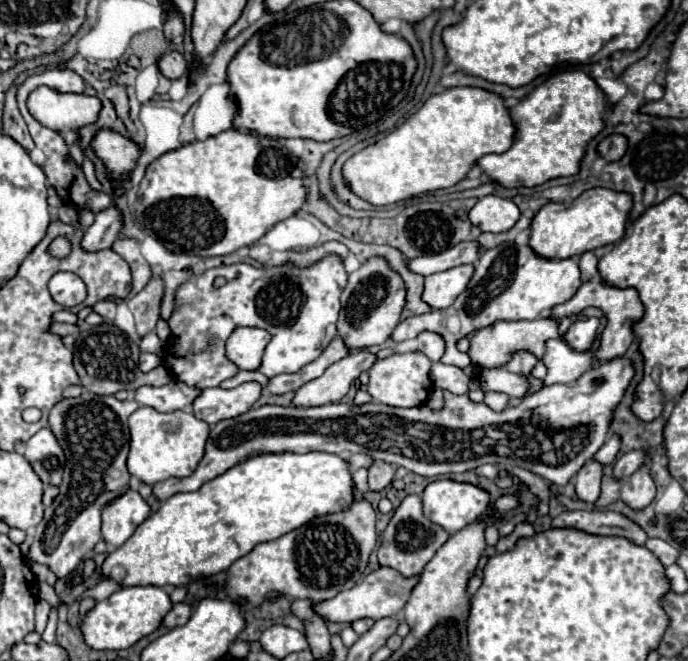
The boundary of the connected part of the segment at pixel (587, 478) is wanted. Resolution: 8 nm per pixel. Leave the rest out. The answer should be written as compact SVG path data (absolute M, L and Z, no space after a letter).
M587 460L577 472L575 490L583 502L595 502L601 492L601 464L597 460Z

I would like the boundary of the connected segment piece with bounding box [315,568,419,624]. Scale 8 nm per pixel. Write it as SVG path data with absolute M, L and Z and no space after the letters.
M377 568L375 572L367 574L363 578L363 582L355 584L351 590L343 590L331 600L323 600L323 602L315 604L315 612L329 622L349 622L349 624L359 618L373 618L373 620L389 618L407 604L411 590L415 588L417 582L419 582L419 574L407 578L393 568Z

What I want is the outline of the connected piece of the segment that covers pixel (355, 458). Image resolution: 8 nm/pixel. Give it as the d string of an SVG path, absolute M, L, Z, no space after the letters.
M349 454L347 462L351 464L351 472L355 472L359 468L369 468L373 464L373 458L367 454Z

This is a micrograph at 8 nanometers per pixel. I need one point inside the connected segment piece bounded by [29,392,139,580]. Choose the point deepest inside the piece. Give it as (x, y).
(92, 430)

